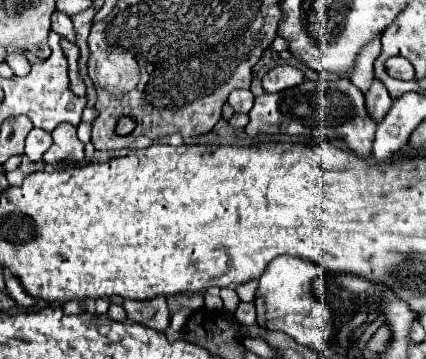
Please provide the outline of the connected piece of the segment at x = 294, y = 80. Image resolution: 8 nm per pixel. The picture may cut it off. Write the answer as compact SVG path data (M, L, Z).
M276 66L262 78L262 88L266 94L282 92L286 88L298 86L302 82L302 72L292 66Z

